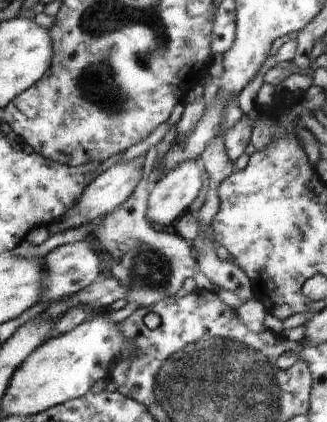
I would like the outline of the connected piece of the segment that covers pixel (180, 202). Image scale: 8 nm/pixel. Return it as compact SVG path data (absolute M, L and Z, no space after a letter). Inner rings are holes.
M200 159L181 162L166 172L150 187L146 218L150 224L170 226L185 213L196 200L202 182L205 180L204 167Z

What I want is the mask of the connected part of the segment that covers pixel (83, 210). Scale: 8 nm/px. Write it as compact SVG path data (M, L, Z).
M142 157L142 160L135 158L130 160L130 162L118 161L115 165L102 172L100 176L96 176L94 180L91 180L91 184L84 189L82 196L76 202L76 206L70 208L60 222L46 226L48 234L53 235L64 230L78 228L92 222L92 220L96 220L96 218L100 220L113 210L116 210L116 208L120 207L132 196L134 188L138 186L138 182L142 178L142 168L144 168L144 157Z

